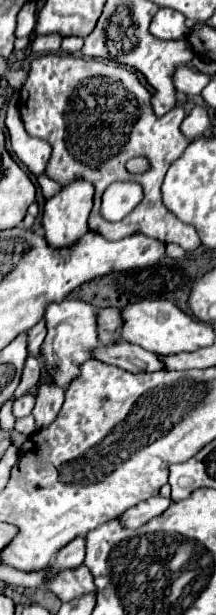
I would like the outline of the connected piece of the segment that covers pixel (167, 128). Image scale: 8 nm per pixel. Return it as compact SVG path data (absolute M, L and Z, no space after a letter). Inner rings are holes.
M48 53L36 57L30 63L16 107L26 131L32 137L46 139L52 145L52 159L46 165L46 175L60 185L74 179L86 179L96 187L90 231L100 233L110 241L140 231L164 243L180 245L186 253L200 247L194 227L182 223L174 213L170 213L160 195L162 179L168 167L190 143L190 139L186 139L180 131L182 119L186 117L182 107L174 107L170 113L158 117L150 105L148 89L140 85L132 71L114 61L90 61L88 57L76 57L70 53ZM136 155L146 155L150 159L152 167L148 173L132 175L124 169L126 161ZM114 181L140 183L144 187L144 199L130 215L124 217L124 221L108 223L100 217L100 197Z

